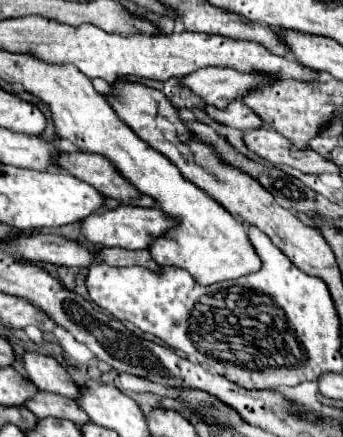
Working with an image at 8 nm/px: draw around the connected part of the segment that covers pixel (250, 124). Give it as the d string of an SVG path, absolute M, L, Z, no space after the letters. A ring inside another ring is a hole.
M233 100L223 110L219 110L215 106L207 106L207 114L211 118L215 118L217 122L231 126L231 128L237 128L237 130L243 130L243 132L249 132L249 130L263 126L263 120L247 104L243 104L243 100Z

